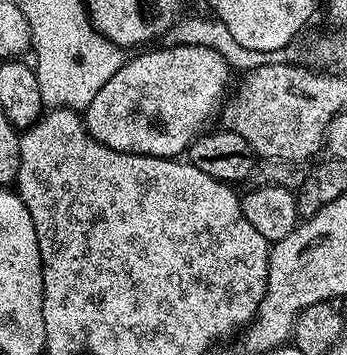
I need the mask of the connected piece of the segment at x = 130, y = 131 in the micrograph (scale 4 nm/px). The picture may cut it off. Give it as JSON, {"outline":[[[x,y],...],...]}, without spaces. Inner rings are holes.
{"outline":[[[174,45],[165,46],[162,50],[147,48],[136,53],[139,55],[124,61],[123,66],[115,72],[115,76],[96,93],[95,100],[91,100],[83,111],[87,132],[96,142],[124,154],[150,154],[153,158],[177,158],[188,151],[190,144],[200,137],[210,125],[208,122],[216,114],[218,117],[230,93],[229,62],[211,48]]]}

